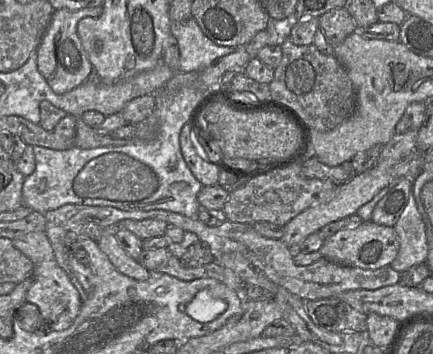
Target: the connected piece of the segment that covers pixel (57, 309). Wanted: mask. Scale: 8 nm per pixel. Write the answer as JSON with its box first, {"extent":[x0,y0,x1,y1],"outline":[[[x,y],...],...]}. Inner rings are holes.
{"extent":[26,261,81,335],"outline":[[[44,261],[34,266],[32,284],[26,293],[26,303],[37,306],[41,315],[41,324],[34,334],[47,335],[50,332],[69,328],[81,309],[79,292],[71,283],[66,272],[53,261]]]}

